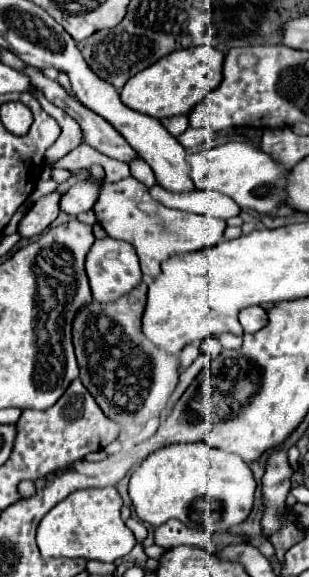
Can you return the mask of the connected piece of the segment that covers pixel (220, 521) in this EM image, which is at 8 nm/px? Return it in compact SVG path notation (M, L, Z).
M203 441L173 443L173 445L153 451L133 469L127 491L129 491L131 503L133 503L139 519L151 523L153 527L165 523L167 519L179 519L187 527L201 525L207 531L221 531L221 529L239 525L249 515L249 511L253 507L255 479L253 479L249 465L233 453L225 453L223 449L213 449L213 447L205 445Z

